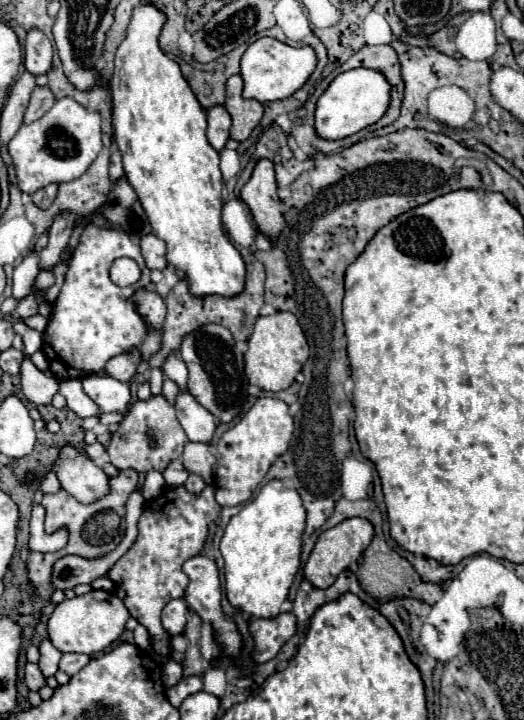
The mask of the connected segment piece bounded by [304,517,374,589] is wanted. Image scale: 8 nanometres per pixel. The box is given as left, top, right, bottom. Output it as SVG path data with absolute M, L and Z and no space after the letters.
M360 517L346 519L346 521L338 523L336 527L320 533L320 537L318 537L318 541L316 541L316 545L314 545L312 553L310 553L310 559L308 559L306 565L304 565L304 577L306 577L314 587L318 587L318 589L328 589L328 587L336 581L336 577L338 577L342 571L346 571L348 565L362 555L362 551L370 545L372 537L374 537L374 529L372 529L370 521L360 519Z

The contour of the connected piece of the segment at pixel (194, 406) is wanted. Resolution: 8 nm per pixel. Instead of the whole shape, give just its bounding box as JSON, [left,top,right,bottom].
[176,391,216,443]

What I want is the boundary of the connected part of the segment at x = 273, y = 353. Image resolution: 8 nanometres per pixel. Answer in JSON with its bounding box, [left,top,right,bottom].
[244,311,308,391]

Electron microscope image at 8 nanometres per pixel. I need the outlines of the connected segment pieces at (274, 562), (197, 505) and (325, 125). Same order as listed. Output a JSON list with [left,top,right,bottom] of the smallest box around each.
[[220,479,306,619],[108,485,222,655],[314,69,390,141]]

